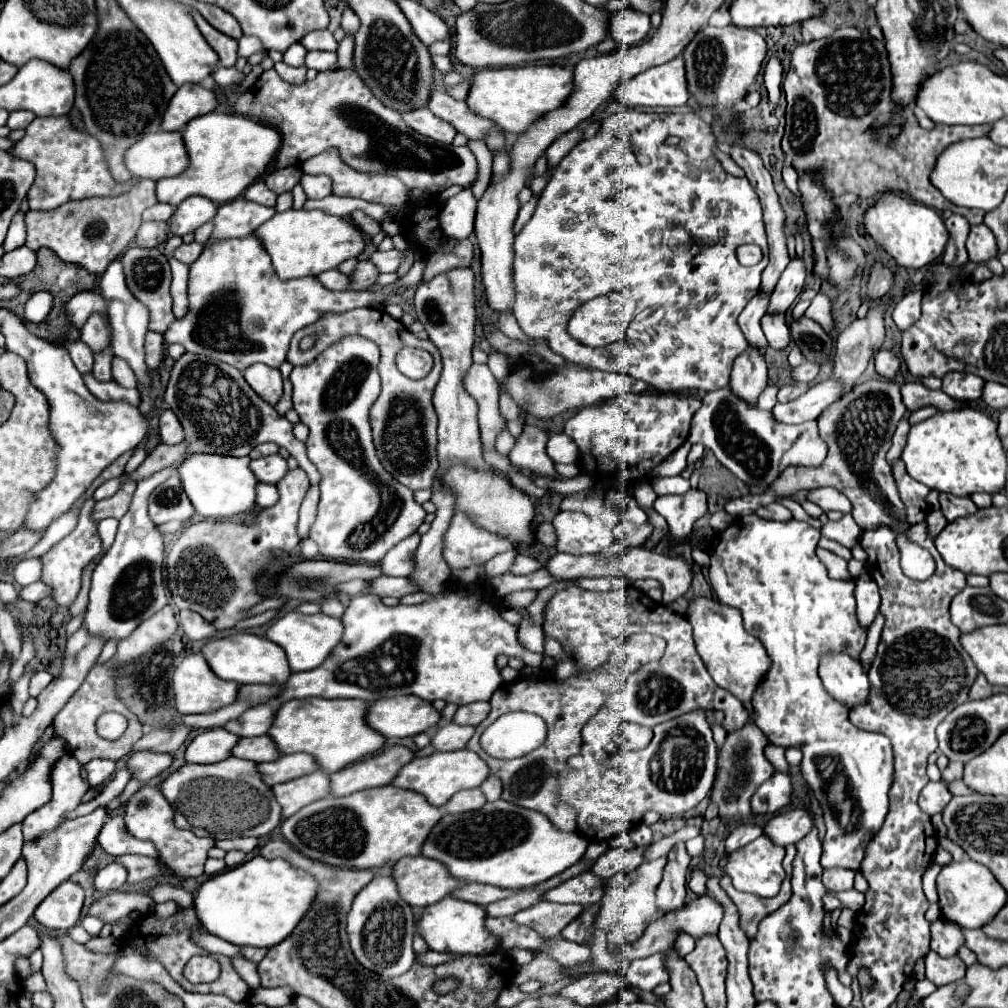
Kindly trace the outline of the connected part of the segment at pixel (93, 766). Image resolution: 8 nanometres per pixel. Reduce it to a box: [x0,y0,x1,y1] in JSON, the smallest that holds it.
[85,759,115,787]

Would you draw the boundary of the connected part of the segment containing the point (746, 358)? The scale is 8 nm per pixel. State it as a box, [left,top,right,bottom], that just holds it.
[729,347,767,403]

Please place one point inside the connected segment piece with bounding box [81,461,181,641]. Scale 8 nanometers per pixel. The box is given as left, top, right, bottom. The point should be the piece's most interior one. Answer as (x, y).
(127, 587)

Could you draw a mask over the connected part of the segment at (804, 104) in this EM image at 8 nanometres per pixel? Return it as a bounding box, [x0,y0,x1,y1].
[781,27,991,225]

